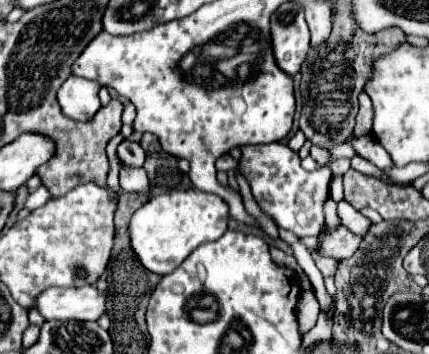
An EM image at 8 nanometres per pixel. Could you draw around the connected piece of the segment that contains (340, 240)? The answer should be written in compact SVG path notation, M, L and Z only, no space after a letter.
M324 225L322 239L320 239L320 245L318 245L318 253L324 255L324 257L332 257L332 259L336 259L336 261L348 259L348 257L352 257L352 255L356 253L356 249L358 249L358 245L360 245L360 239L362 239L360 235L354 235L352 231L348 231L348 229L342 227L342 225L338 225L334 231L326 231L326 225Z

